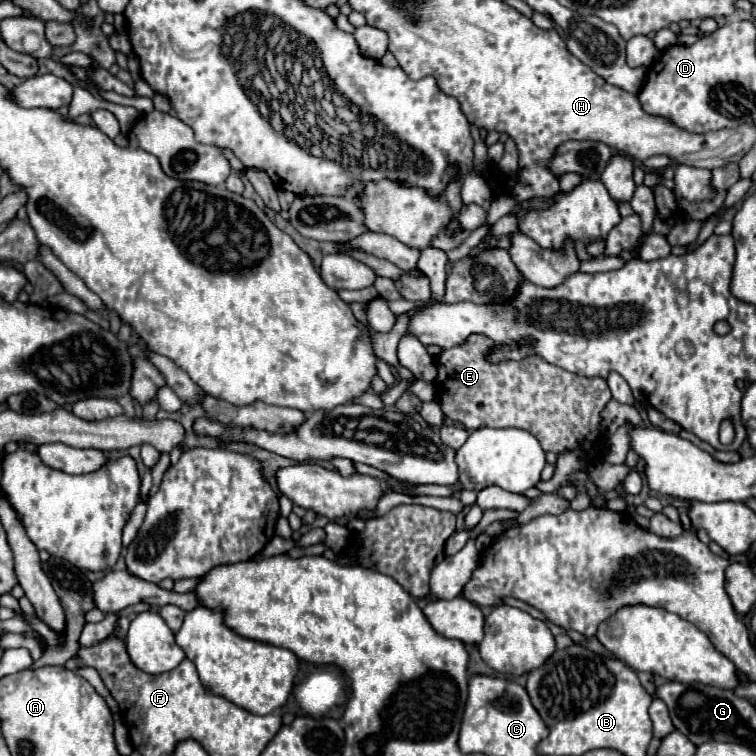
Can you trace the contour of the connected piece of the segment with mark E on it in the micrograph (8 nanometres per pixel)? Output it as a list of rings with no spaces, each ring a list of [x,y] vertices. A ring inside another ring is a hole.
[[[472,333],[464,343],[442,349],[434,357],[438,375],[434,379],[436,397],[446,419],[460,423],[466,431],[478,427],[516,427],[530,431],[542,449],[554,453],[582,449],[586,461],[598,461],[606,453],[606,439],[600,433],[602,409],[612,399],[608,383],[602,377],[580,377],[550,365],[540,355],[528,355],[520,361],[490,363],[486,355],[494,341]]]

